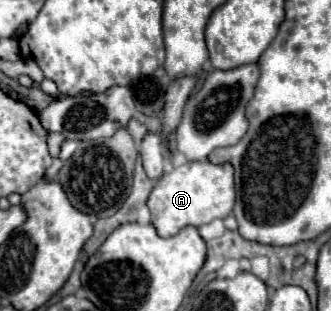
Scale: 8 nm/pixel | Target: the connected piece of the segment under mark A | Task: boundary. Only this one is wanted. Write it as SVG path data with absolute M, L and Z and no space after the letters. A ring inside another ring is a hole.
M208 161L184 163L158 179L150 197L148 209L152 213L152 225L160 237L170 237L182 227L200 227L212 223L214 219L224 219L234 207L234 169L230 163L212 165Z

